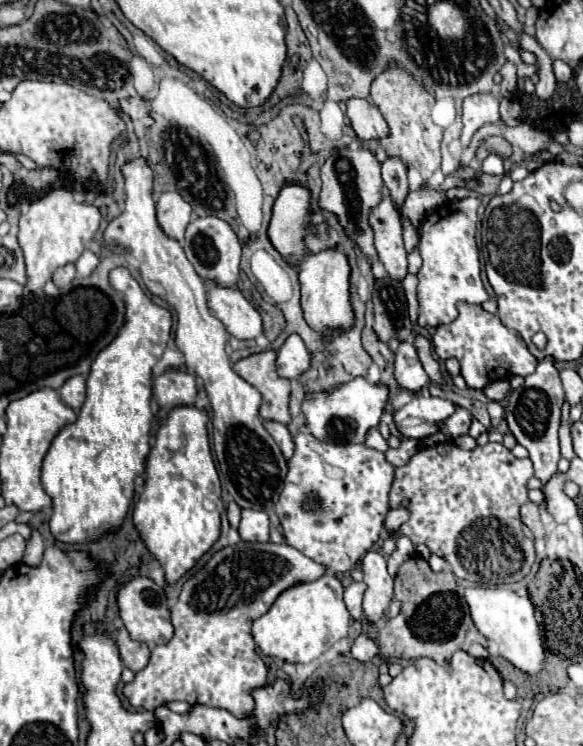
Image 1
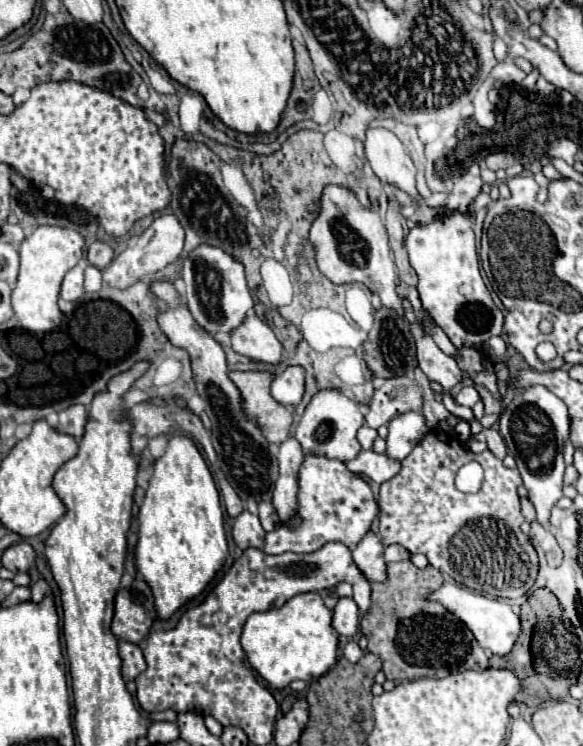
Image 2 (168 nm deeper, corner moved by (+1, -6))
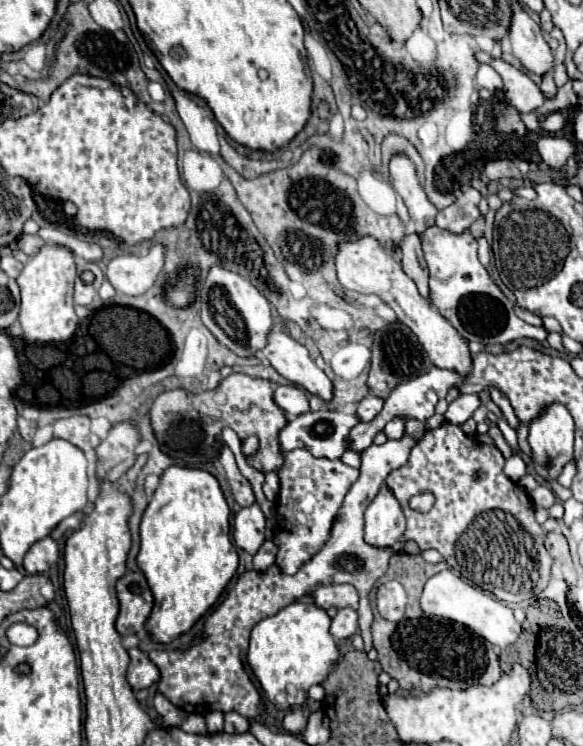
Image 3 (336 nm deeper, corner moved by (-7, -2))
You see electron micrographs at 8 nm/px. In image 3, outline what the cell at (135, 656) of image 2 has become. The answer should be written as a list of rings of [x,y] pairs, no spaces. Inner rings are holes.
[[[130,648],[128,654],[130,654],[130,666],[126,672],[126,680],[128,680],[130,688],[136,692],[136,690],[150,688],[152,684],[156,684],[160,678],[160,672],[148,660],[148,656],[144,652],[140,652],[138,648]]]

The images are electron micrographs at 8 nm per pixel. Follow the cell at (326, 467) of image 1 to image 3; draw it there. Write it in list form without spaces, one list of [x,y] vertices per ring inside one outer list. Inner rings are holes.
[[[268,540],[268,542],[264,542],[264,544],[260,546],[258,554],[254,556],[254,560],[252,560],[252,570],[256,570],[256,572],[266,572],[266,570],[274,564],[274,558],[276,558],[276,554],[274,554],[274,542]]]

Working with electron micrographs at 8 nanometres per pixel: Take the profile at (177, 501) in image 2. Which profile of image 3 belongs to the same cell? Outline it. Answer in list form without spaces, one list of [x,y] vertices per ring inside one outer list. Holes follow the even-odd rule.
[[[170,466],[164,472],[164,476],[160,478],[160,486],[156,488],[156,492],[154,492],[148,508],[142,514],[142,522],[140,522],[140,552],[138,552],[136,562],[138,562],[140,570],[144,572],[144,576],[148,580],[148,586],[152,590],[152,596],[154,596],[154,608],[152,608],[152,612],[148,616],[148,622],[146,622],[148,634],[158,644],[170,644],[178,636],[186,634],[218,602],[220,594],[224,592],[226,584],[232,580],[232,576],[236,574],[238,568],[238,554],[230,538],[230,510],[228,510],[228,504],[226,504],[226,498],[222,494],[222,490],[220,490],[220,484],[218,484],[218,480],[212,474],[208,474],[204,470],[186,470],[186,468],[176,468],[176,466]]]

